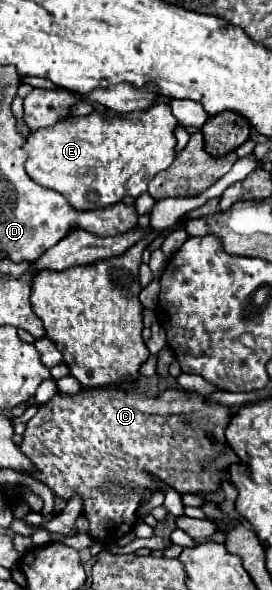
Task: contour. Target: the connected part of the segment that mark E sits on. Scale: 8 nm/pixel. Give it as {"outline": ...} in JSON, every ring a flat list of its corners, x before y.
{"outline":[[93,112,91,116,75,116,57,122,47,130,29,134,24,149,27,152,25,170,33,180,37,180,37,184,63,194,75,210,97,210,117,204,125,196,137,198,147,192,149,180,153,180,157,172,167,170,167,166,175,160,175,134,169,138,155,138,143,130,141,124,125,122,123,116,113,116,107,122,99,122,99,112]]}

